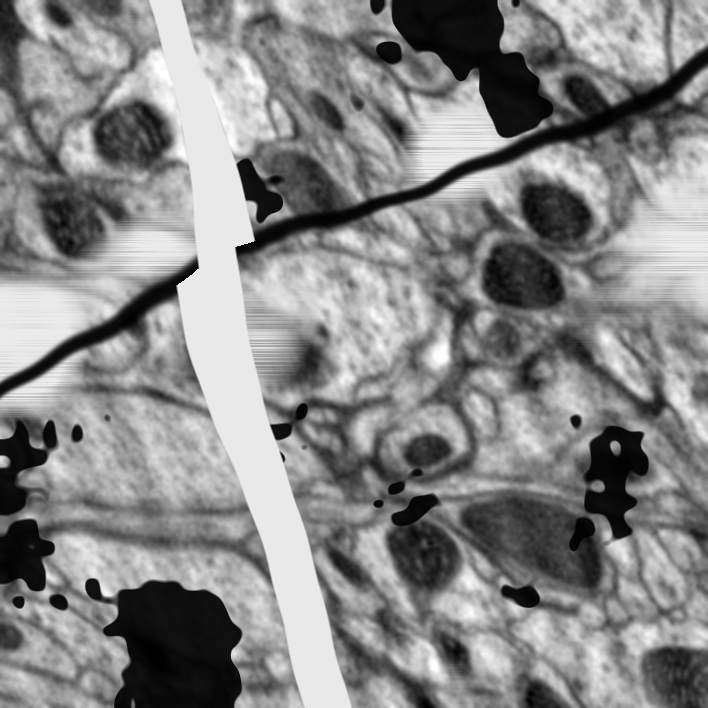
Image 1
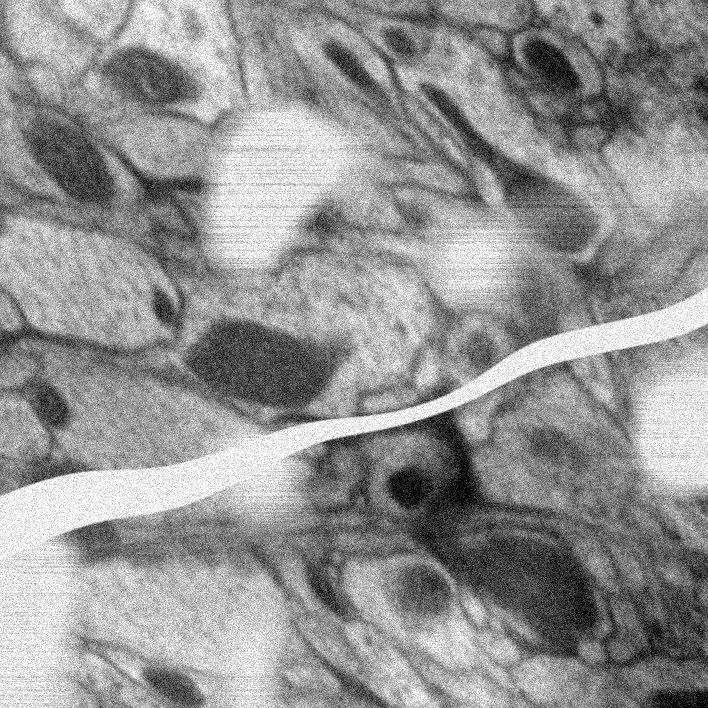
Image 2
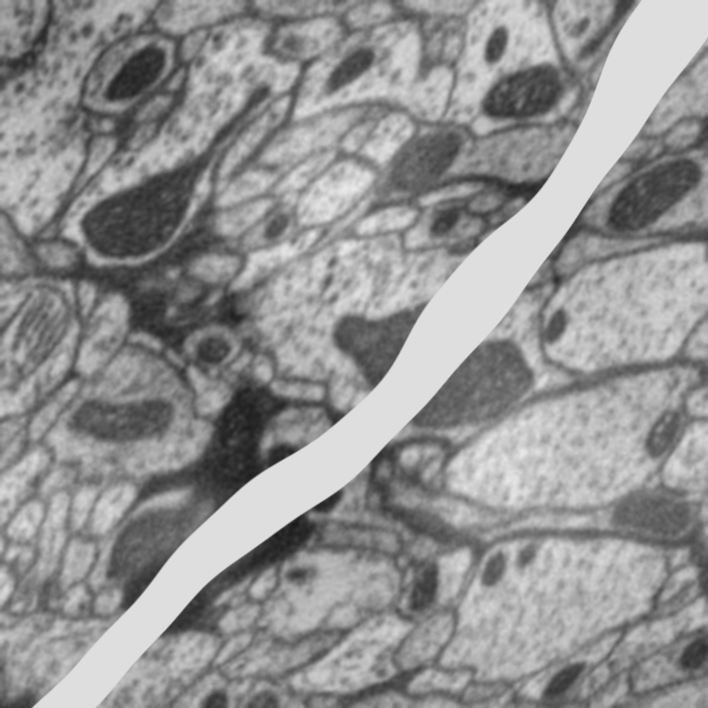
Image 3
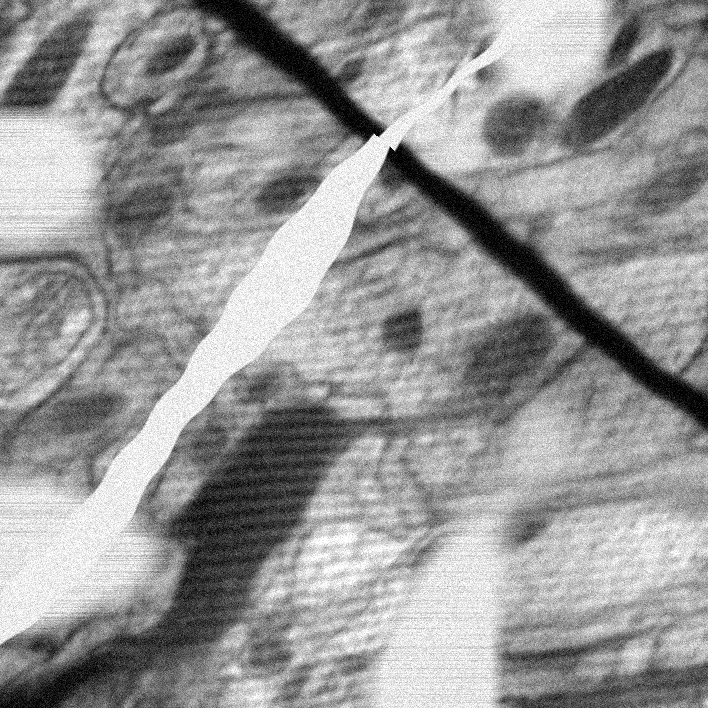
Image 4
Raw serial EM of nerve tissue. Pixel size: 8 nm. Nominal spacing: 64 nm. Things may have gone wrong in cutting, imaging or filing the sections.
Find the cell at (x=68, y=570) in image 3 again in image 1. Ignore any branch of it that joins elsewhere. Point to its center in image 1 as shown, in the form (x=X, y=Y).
(x=632, y=594)

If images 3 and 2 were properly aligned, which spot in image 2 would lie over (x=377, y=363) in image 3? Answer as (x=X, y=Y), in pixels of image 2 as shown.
(x=308, y=376)

